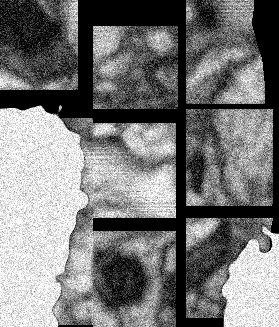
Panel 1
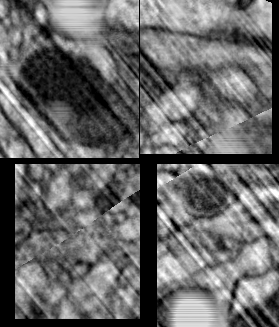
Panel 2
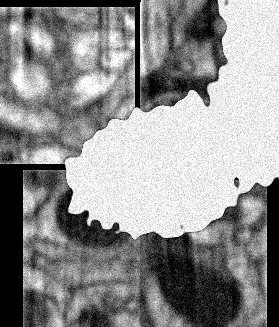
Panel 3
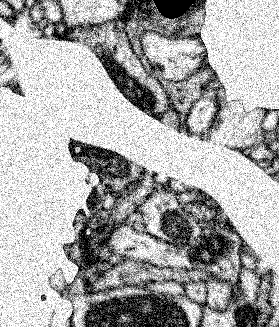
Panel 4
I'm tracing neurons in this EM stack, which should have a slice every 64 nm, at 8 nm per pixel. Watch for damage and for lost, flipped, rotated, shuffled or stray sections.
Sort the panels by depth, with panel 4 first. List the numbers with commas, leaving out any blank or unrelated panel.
4, 3, 2, 1

